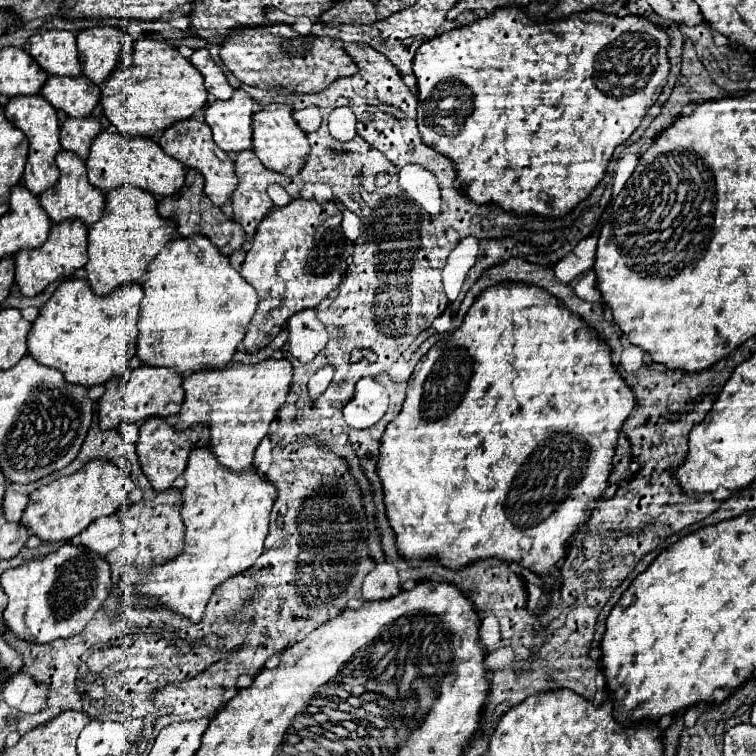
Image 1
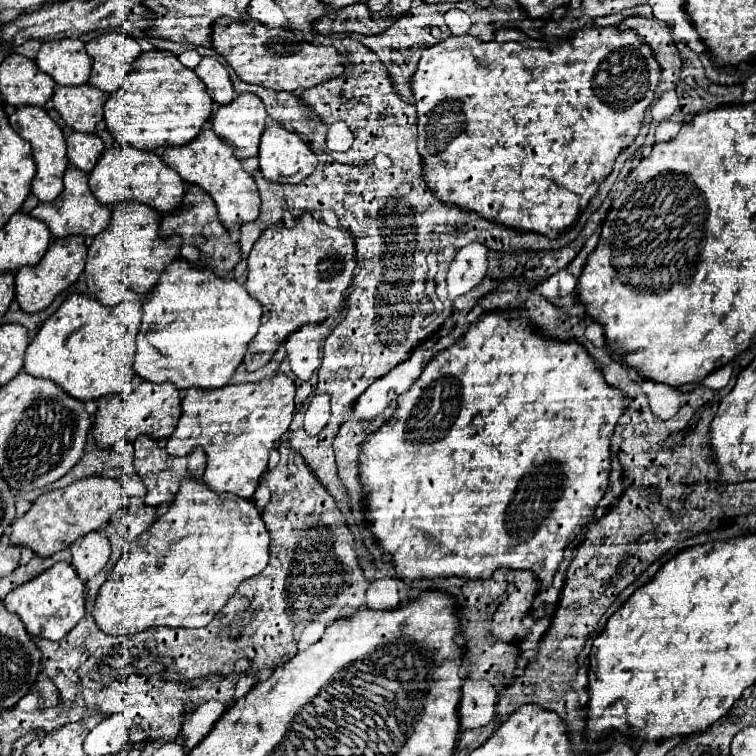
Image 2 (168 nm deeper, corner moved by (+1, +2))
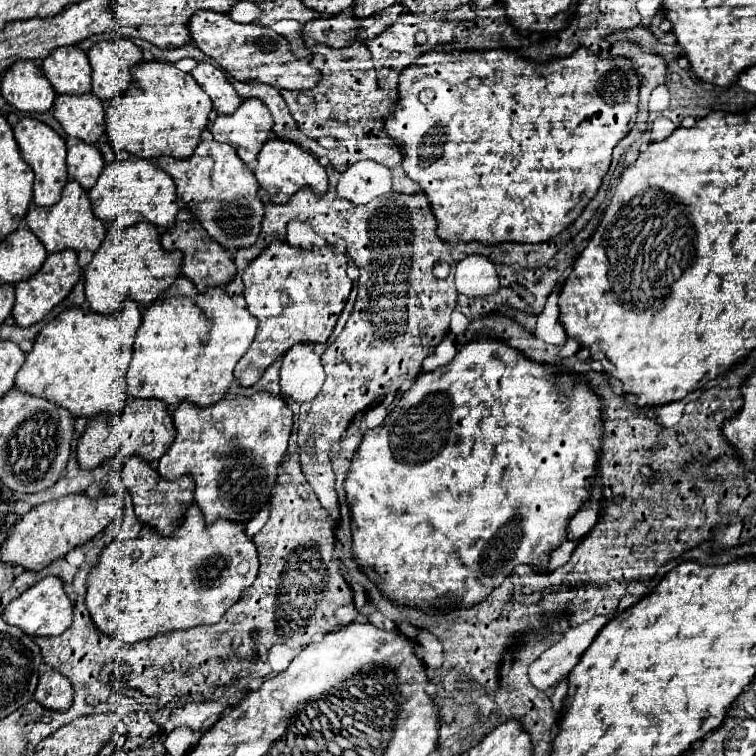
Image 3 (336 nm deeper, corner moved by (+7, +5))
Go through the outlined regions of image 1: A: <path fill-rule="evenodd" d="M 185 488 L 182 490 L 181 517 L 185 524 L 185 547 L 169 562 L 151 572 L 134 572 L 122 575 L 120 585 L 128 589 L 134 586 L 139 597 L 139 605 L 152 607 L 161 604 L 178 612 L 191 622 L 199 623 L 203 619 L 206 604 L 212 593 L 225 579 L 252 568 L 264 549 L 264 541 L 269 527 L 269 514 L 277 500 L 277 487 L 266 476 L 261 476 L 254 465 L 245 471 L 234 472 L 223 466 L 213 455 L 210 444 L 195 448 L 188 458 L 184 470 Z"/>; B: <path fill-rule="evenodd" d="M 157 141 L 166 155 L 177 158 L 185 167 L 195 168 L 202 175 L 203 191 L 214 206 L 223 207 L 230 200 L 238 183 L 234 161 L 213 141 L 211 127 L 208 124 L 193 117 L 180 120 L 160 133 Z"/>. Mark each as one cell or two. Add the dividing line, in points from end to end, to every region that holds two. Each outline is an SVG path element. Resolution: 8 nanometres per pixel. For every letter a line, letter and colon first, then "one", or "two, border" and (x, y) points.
A: one
B: one

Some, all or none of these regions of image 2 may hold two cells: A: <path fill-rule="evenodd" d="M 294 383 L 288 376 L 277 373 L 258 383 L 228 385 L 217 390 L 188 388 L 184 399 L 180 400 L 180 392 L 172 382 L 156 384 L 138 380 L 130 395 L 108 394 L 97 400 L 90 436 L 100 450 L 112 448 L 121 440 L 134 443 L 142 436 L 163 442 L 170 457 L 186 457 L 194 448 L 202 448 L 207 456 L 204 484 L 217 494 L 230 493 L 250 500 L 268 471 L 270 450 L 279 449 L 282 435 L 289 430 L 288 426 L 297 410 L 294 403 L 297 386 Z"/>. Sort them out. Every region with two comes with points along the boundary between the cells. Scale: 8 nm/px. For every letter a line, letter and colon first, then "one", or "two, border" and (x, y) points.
A: two, border (181, 400), (181, 413), (176, 422), (175, 429), (163, 442)

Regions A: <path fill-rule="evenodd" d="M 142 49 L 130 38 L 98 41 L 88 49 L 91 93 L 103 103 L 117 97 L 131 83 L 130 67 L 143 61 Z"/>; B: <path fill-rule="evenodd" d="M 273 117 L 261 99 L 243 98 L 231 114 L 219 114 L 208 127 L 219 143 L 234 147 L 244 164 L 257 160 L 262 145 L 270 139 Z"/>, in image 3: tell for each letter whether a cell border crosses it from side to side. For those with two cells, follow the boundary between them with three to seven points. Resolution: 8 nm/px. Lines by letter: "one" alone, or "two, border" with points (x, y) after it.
A: one
B: one

